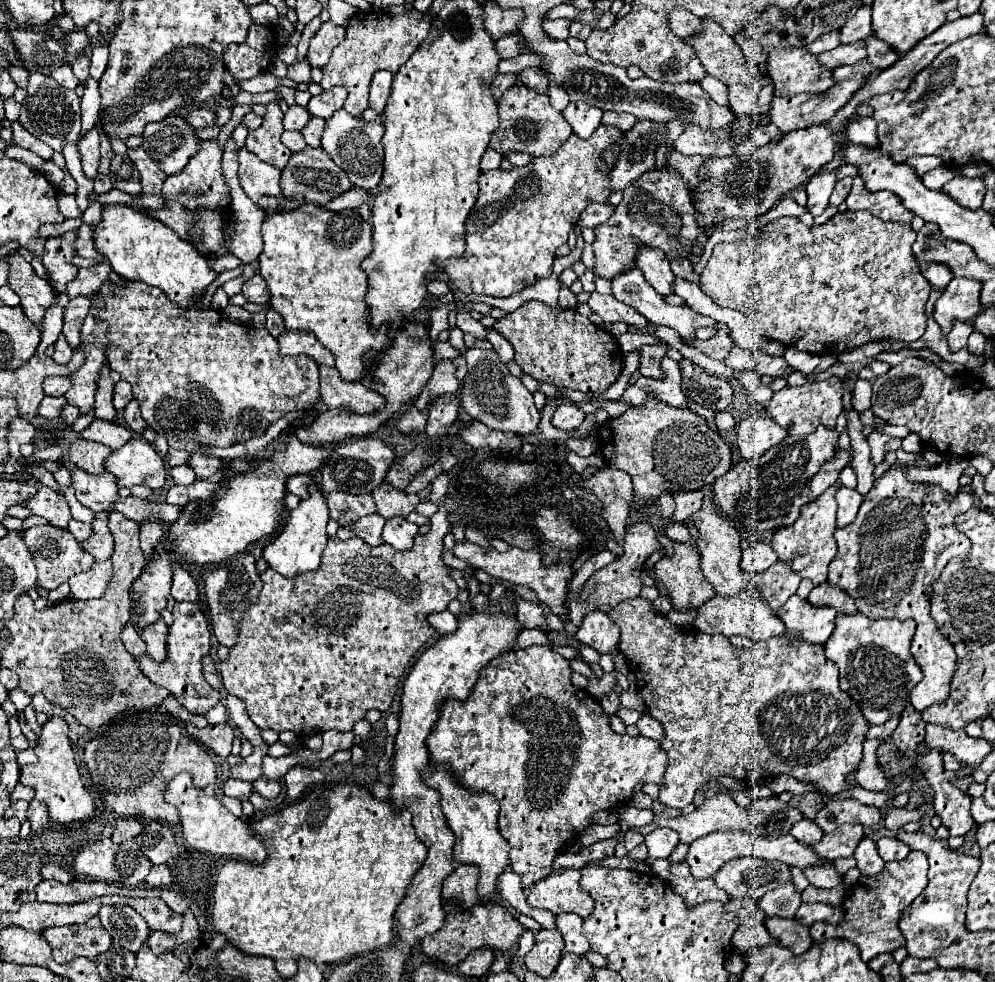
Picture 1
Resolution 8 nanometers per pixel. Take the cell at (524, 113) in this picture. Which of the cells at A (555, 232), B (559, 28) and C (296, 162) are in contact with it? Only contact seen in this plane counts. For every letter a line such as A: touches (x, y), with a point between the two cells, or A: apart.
A: touches (557, 150)
B: apart
C: apart

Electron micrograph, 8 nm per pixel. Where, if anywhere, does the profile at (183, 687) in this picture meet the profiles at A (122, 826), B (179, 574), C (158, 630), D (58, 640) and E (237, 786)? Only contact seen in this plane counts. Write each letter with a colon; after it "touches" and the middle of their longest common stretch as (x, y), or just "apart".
A: apart
B: touches (187, 601)
C: touches (165, 650)
D: touches (149, 678)
E: apart

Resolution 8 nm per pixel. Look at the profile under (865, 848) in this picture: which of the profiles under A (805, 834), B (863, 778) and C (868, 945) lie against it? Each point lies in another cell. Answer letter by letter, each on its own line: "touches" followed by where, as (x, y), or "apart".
A: apart
B: apart
C: touches (874, 874)

